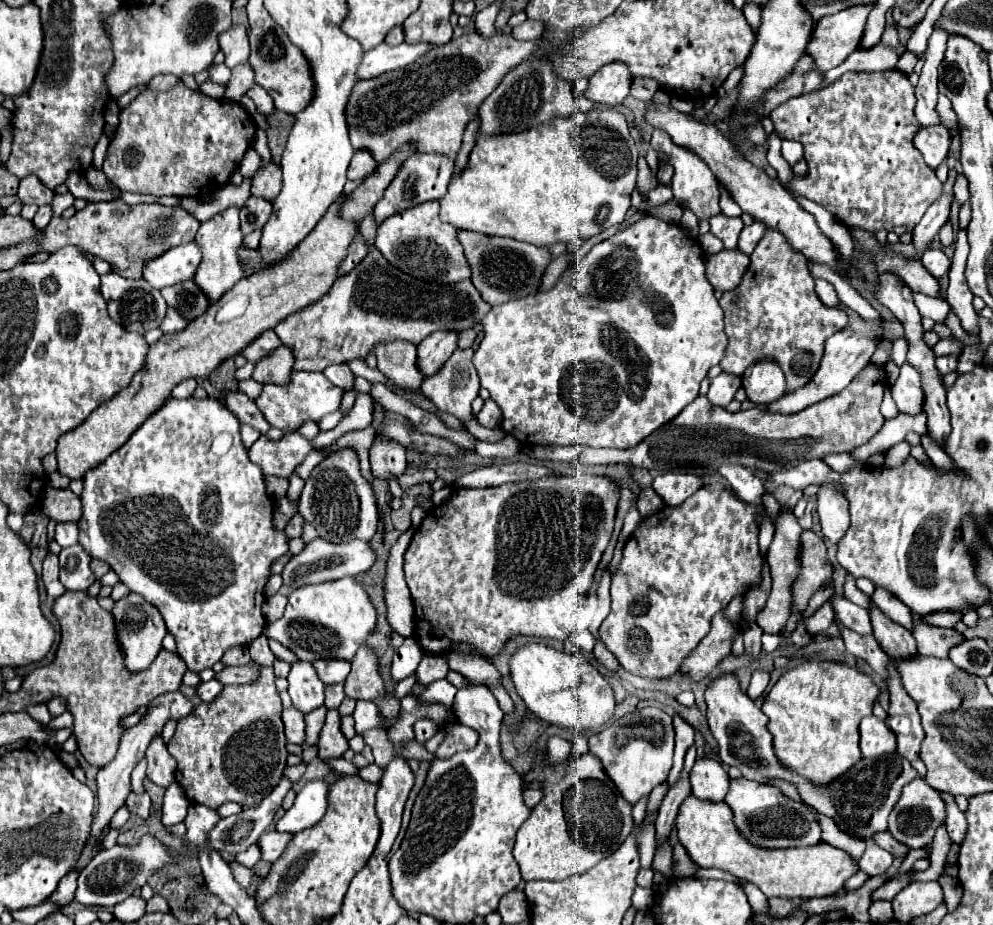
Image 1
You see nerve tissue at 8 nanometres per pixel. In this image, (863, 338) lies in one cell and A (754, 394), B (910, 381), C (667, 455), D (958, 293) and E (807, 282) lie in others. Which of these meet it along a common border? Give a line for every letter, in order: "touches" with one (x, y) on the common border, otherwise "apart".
A: touches (776, 399)
B: apart
C: touches (821, 400)
D: apart
E: touches (820, 357)

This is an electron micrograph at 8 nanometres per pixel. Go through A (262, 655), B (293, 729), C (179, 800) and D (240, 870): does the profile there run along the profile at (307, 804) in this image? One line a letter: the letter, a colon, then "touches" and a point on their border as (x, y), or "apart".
A: apart
B: apart
C: apart
D: apart

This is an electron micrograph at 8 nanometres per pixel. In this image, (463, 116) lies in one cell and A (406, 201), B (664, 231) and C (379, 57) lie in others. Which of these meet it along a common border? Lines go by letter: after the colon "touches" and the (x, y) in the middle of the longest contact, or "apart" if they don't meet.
A: touches (438, 154)
B: apart
C: touches (400, 67)

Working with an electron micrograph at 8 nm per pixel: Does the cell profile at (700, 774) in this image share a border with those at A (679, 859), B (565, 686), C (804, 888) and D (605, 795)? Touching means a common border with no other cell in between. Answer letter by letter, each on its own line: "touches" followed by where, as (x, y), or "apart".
A: apart
B: apart
C: touches (706, 799)
D: apart

